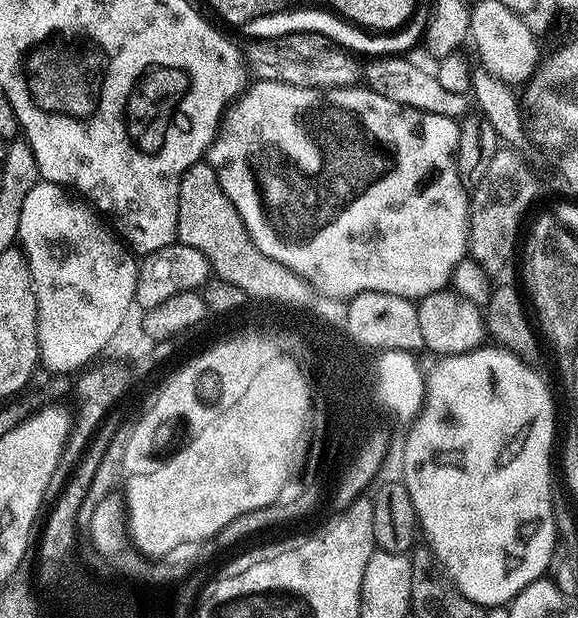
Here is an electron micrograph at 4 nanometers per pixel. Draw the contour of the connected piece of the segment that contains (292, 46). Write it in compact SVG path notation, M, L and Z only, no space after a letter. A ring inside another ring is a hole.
M281 35L274 41L255 41L253 47L255 50L251 57L249 53L249 61L253 66L254 76L260 81L289 83L293 87L310 89L349 89L358 86L365 77L364 66L359 66L360 58L335 41L330 41L325 35Z

